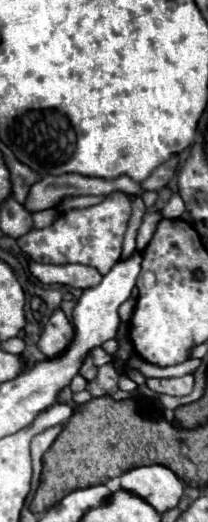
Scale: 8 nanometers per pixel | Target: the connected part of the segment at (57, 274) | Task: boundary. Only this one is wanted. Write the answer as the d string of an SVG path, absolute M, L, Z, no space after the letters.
M30 260L32 274L44 282L44 284L66 284L72 288L92 288L98 286L102 280L102 274L84 264L64 264L64 266L54 266L54 264L40 264Z

